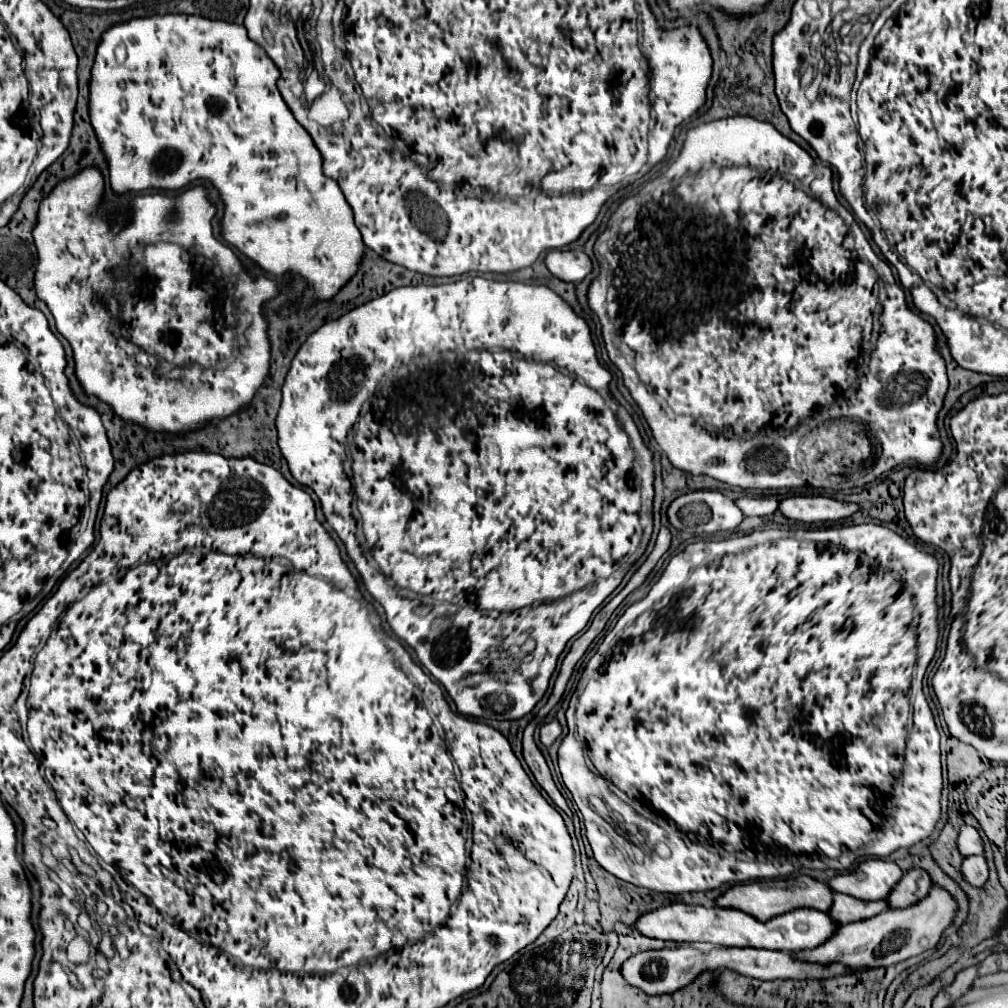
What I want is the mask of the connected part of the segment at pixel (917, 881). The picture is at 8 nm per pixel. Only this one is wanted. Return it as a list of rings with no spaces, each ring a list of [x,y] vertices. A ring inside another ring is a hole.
[[[912,867],[902,875],[902,879],[892,889],[892,893],[888,895],[888,903],[890,907],[908,907],[924,899],[930,887],[932,887],[930,875],[920,867]]]

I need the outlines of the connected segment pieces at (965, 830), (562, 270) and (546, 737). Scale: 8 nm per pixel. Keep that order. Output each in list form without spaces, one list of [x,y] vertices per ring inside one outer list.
[[[962,825],[960,827],[960,837],[958,837],[958,849],[964,857],[984,853],[984,843],[982,843],[980,831],[972,825]]]
[[[550,251],[546,267],[554,277],[570,283],[580,283],[592,273],[592,261],[584,251]]]
[[[554,719],[554,721],[546,723],[546,725],[540,729],[540,741],[542,741],[546,747],[550,747],[550,745],[558,739],[560,733],[562,733],[562,727],[560,727],[560,723]]]

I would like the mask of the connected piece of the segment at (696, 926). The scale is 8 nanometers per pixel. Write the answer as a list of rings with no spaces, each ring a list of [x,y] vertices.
[[[672,903],[668,907],[660,907],[648,915],[642,915],[638,921],[638,931],[646,937],[656,937],[664,941],[706,941],[720,943],[728,947],[758,947],[758,949],[780,949],[780,951],[800,951],[800,949],[816,949],[816,945],[824,945],[828,937],[840,927],[838,921],[832,921],[828,913],[820,913],[818,909],[792,909],[784,915],[772,917],[762,923],[752,915],[746,915],[740,909],[732,907],[702,907],[702,905],[686,905]]]

